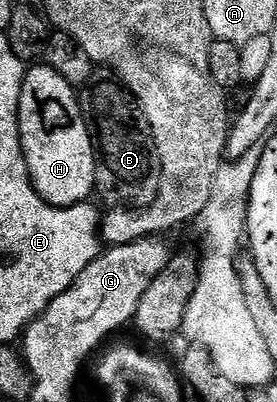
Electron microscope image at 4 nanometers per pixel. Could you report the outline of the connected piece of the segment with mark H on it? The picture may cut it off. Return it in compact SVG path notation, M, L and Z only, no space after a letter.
M44 62L35 63L25 69L20 90L20 106L18 107L18 129L22 153L30 171L30 180L34 189L46 200L46 203L57 208L71 208L73 204L81 204L91 199L94 187L94 147L88 134L88 126L82 117L78 105L78 94L75 85L68 83L56 70L49 68Z

